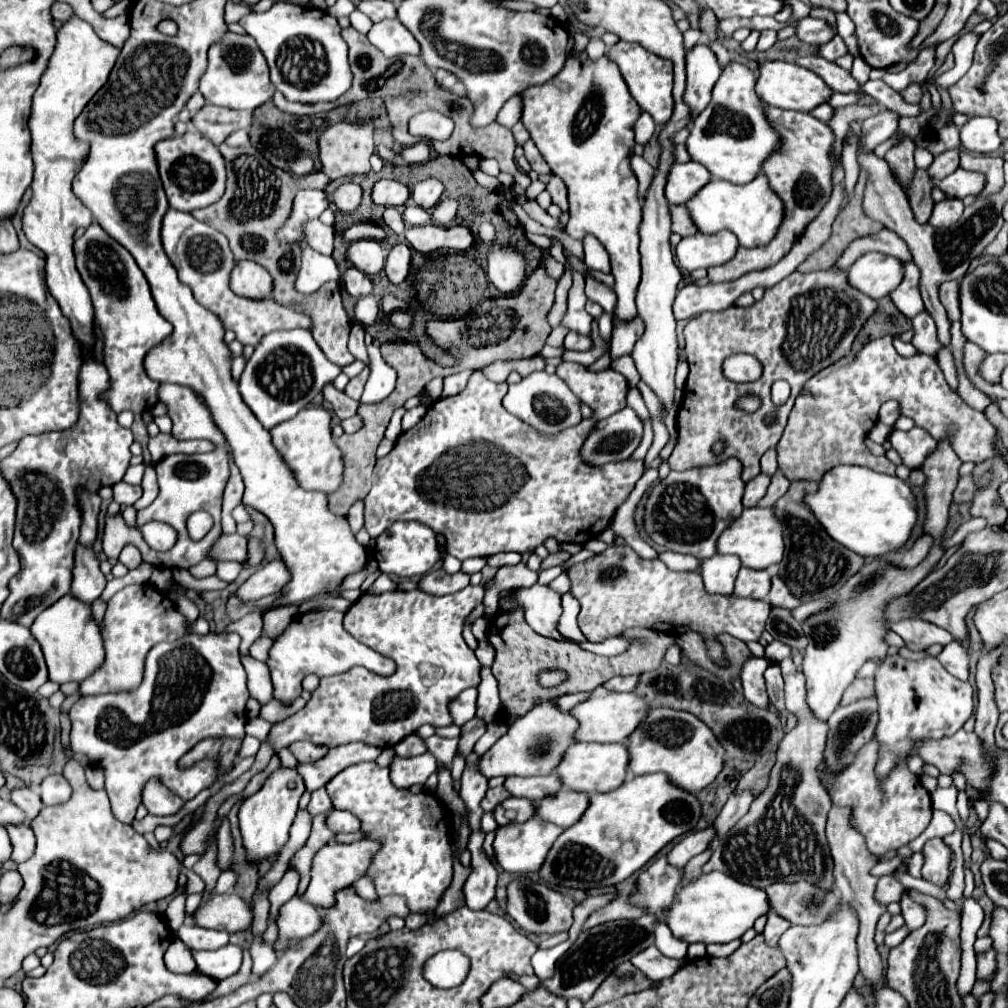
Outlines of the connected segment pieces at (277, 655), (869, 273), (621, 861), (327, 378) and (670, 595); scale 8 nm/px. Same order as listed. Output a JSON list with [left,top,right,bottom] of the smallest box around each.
[[267,610,395,704],[849,252,903,300],[541,774,701,888],[239,328,343,430],[567,546,773,664]]

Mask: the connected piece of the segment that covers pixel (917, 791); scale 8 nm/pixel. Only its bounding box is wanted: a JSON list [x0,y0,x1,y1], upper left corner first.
[821,740,931,857]

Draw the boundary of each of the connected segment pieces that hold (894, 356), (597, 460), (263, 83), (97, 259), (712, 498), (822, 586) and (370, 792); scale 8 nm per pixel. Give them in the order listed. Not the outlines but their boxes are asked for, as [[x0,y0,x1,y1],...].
[[777,336,1003,484],[583,406,643,464],[199,32,275,112],[75,222,173,414],[645,458,745,560],[775,482,865,600],[325,762,453,914]]

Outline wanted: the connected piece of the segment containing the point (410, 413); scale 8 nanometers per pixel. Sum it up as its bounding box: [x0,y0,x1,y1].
[402,406,427,431]

